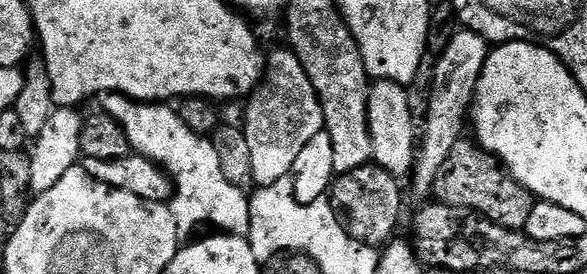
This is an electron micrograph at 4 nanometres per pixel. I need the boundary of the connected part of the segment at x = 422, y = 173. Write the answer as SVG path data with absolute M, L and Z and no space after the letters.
M461 28L458 31L458 34L446 44L445 51L438 56L437 67L433 70L433 87L429 90L429 107L425 110L425 135L422 138L420 135L419 149L416 151L415 165L411 171L412 178L414 177L413 190L417 194L426 193L428 195L432 191L451 148L455 148L455 144L462 141L464 134L461 133L464 132L465 126L467 130L467 119L471 114L473 95L477 92L477 81L480 80L485 61L489 58L491 46L485 41L483 35L476 34L474 30L468 28Z

